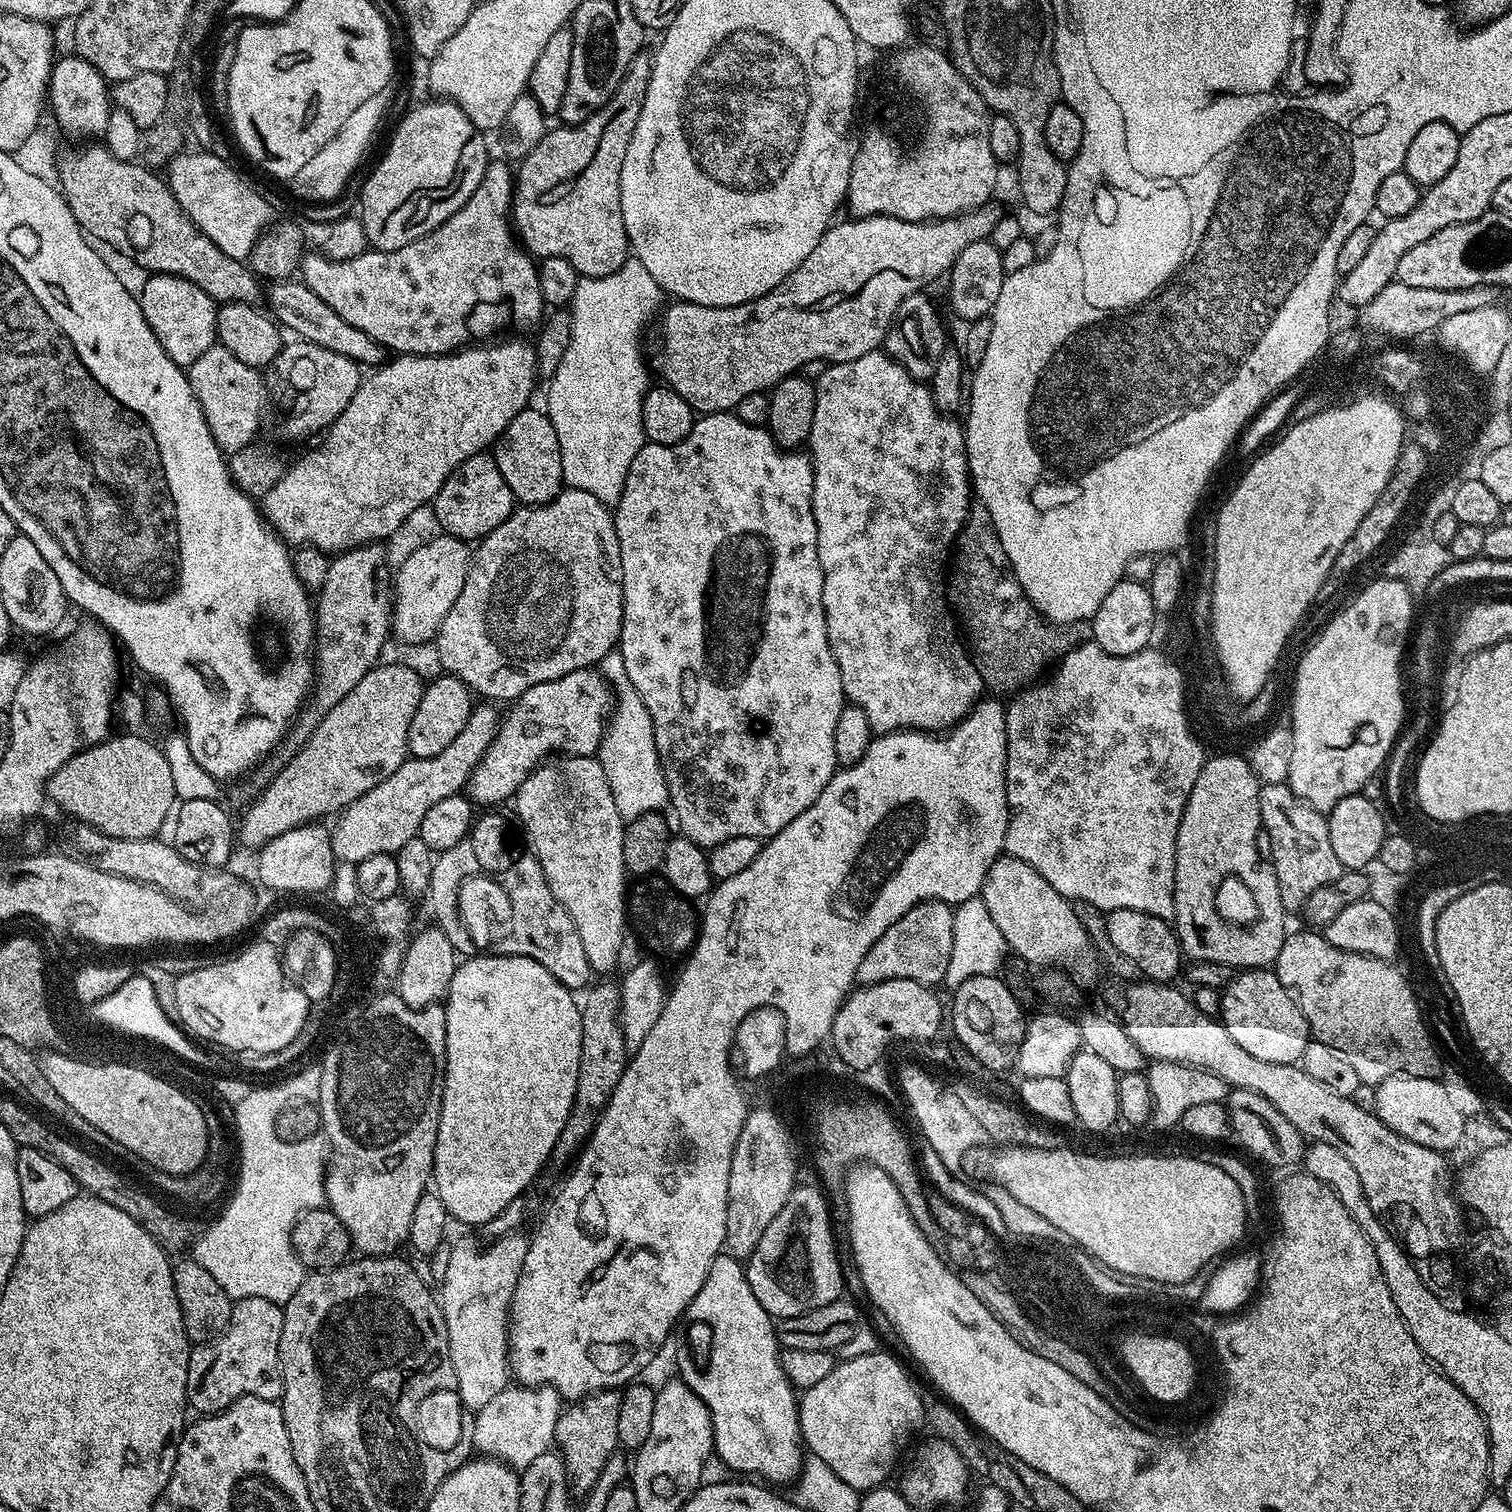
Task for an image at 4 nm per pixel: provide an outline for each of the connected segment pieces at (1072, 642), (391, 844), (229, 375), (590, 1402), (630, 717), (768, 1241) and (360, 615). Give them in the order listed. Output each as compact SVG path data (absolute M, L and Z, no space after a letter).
M973 503L956 537L950 568L946 580L948 603L954 606L966 633L972 664L993 697L1008 698L1029 687L1047 664L1055 665L1067 652L1092 640L1091 620L1054 624L1033 606L1010 566L1010 558L1006 558L1006 550L1002 550L1002 538L998 538L990 510L984 504Z
M492 702L477 703L472 709L466 726L462 726L462 734L458 734L458 738L454 738L454 742L450 742L450 746L442 750L442 754L434 754L434 758L407 758L408 760L399 761L390 778L378 782L378 786L359 796L354 803L349 804L343 812L339 813L334 820L336 825L331 825L330 828L332 849L337 861L357 865L366 858L374 858L374 854L395 854L402 850L406 842L416 838L426 810L430 810L434 802L442 802L442 798L457 795L467 785L470 774L476 769L478 762L484 759L486 750L492 744L497 730L500 729L502 716L501 713L496 713L496 708L497 705Z
M219 346L206 350L206 354L202 354L202 358L198 358L198 362L191 364L186 371L221 452L231 454L253 443L257 439L260 419L264 416L264 399L270 396L266 380L260 377L263 375L257 369L246 366L246 362L238 362L230 350Z
M605 1390L592 1392L589 1396L581 1396L579 1400L571 1401L561 1411L556 1427L555 1447L564 1457L569 1489L577 1497L583 1498L598 1482L598 1474L602 1474L602 1466L610 1457L617 1455L620 1448L618 1438L618 1406L620 1392Z
M618 650L606 653L598 665L598 671L614 689L614 707L598 753L600 765L602 770L606 770L606 780L610 782L610 790L614 794L614 806L618 806L618 814L625 822L642 814L667 809L668 787L664 771L660 769L650 710L646 710L646 702L642 702L638 690L634 690L626 674L622 654Z
M803 1184L793 1188L786 1206L774 1214L770 1226L758 1238L758 1246L754 1246L746 1260L754 1298L777 1321L818 1310L818 1306L826 1306L845 1295L844 1272L832 1237L834 1225L829 1216L829 1197L819 1187Z
M374 543L339 553L328 565L328 573L318 596L320 604L318 600L314 615L317 625L323 627L314 641L314 687L310 699L290 728L290 740L296 746L306 743L325 714L339 700L346 698L346 694L350 694L350 690L354 690L354 686L358 686L358 682L362 682L362 678L371 668L377 667L381 659L379 656L384 648L384 639L390 636L394 603L390 563L385 549Z

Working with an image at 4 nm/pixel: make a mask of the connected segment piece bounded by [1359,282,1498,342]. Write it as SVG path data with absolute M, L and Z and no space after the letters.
M1399 282L1387 284L1382 294L1374 294L1370 302L1360 309L1360 324L1377 332L1380 336L1393 336L1393 341L1408 342L1411 336L1424 336L1427 332L1435 333L1446 318L1454 318L1454 314L1463 314L1466 310L1478 310L1482 306L1496 304L1497 289L1458 288L1456 290L1422 290L1422 286L1406 286Z

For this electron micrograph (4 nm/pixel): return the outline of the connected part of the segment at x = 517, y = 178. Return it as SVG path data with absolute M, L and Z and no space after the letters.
M641 50L630 58L626 74L614 94L586 122L548 130L536 146L519 161L514 172L512 211L510 223L525 252L533 258L553 256L566 258L570 266L581 276L602 278L614 274L630 259L630 245L622 218L622 161L626 158L626 146L634 138L634 126L642 114L642 102L646 102L646 90L650 90L650 74L654 56Z

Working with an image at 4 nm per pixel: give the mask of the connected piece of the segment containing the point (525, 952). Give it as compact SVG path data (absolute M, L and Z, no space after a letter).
M544 890L544 904L508 904L510 908L510 922L508 928L502 936L494 938L494 942L490 942L487 951L495 954L497 950L502 950L502 956L525 956L534 962L538 962L542 966L546 966L546 970L550 970L550 974L554 974L554 978L558 978L558 982L562 982L569 990L587 989L593 983L594 973L590 962L586 962L586 950L582 950L582 938L578 938L578 930L574 926L574 922L570 918L570 914L566 909L557 902L554 894L546 894Z

